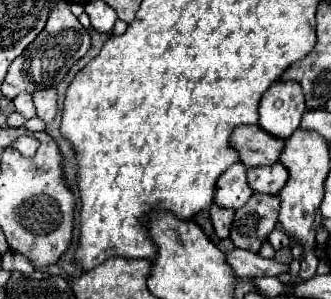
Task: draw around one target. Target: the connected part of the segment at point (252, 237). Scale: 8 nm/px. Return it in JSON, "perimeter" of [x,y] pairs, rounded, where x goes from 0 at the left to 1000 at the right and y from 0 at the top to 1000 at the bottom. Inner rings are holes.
{"perimeter":[[[767,645],[755,672],[713,706],[695,799],[713,826],[779,846],[779,819],[810,793],[810,779],[834,759],[846,699],[840,652]]]}

